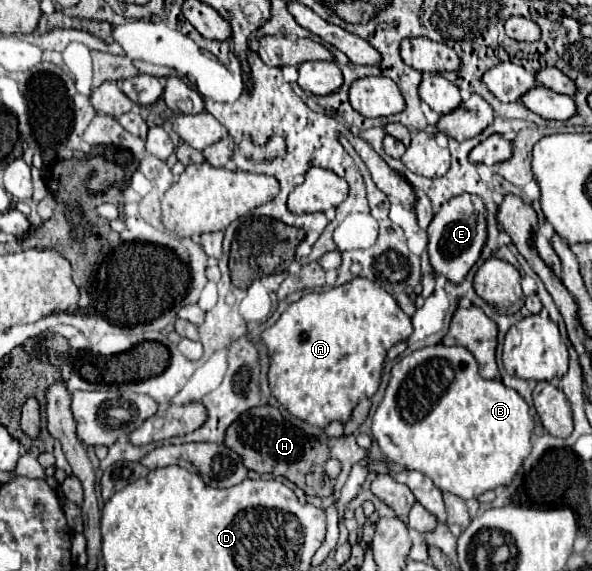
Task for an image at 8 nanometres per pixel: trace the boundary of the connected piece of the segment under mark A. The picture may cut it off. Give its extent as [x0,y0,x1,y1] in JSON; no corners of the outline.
[263,277,411,427]

